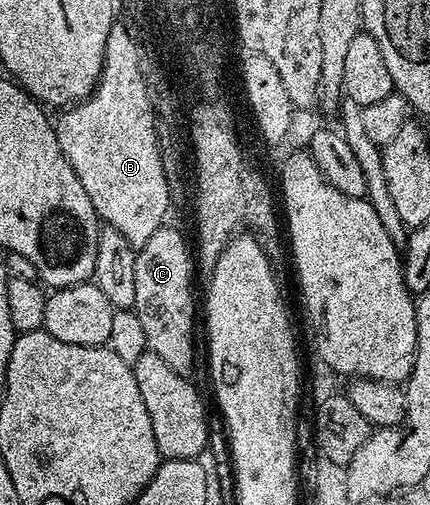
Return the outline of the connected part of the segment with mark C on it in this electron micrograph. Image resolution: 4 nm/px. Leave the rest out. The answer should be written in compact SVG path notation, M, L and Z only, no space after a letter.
M165 224L146 240L144 246L135 251L136 263L134 264L135 277L135 311L138 320L142 320L142 329L146 331L146 340L148 341L148 350L153 354L162 356L174 372L185 376L191 375L192 361L196 358L196 342L192 339L192 329L198 326L198 302L192 295L192 274L194 276L194 250L184 239L184 234L180 230L175 230L171 224Z

